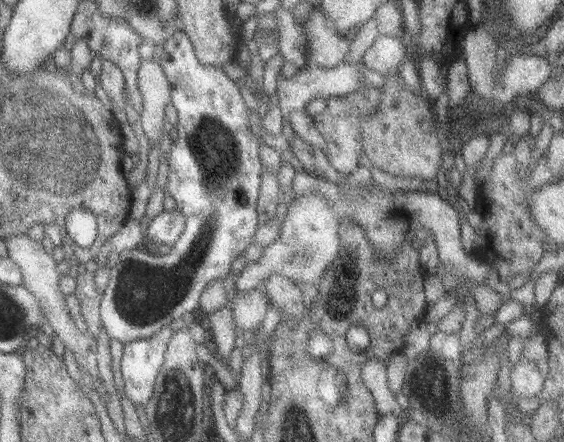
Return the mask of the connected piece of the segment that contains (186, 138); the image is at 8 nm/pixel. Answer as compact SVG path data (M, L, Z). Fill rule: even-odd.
M181 30L174 31L163 42L156 62L168 84L169 104L174 106L177 114L174 142L166 168L165 194L172 196L175 210L183 216L184 226L166 255L146 254L144 246L123 250L115 266L109 268L109 279L99 302L99 322L110 339L122 344L146 338L161 326L178 324L185 312L197 313L198 299L206 284L213 280L223 281L228 276L234 258L243 255L252 242L254 232L261 228L255 211L261 169L259 144L249 129L246 106L238 92L239 83L232 81L218 68L198 64L191 42ZM148 268L152 268L152 272L156 268L160 276L172 278L149 278L146 275Z

